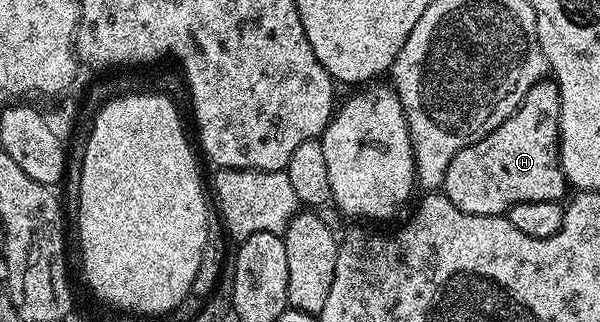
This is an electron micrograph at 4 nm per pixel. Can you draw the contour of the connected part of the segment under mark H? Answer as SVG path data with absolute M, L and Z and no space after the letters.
M552 80L535 82L530 92L526 92L519 108L501 126L494 128L494 132L490 132L482 140L462 148L462 152L458 152L454 160L450 160L450 168L446 168L442 193L454 205L462 208L462 212L471 214L504 216L514 204L526 204L530 200L560 202L563 199L564 190L569 189L569 184L560 167L559 136L560 89Z

